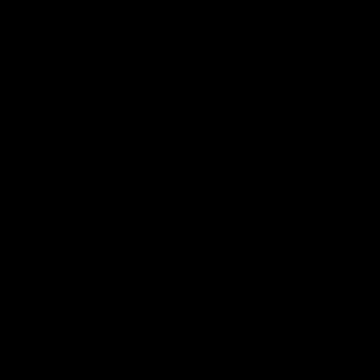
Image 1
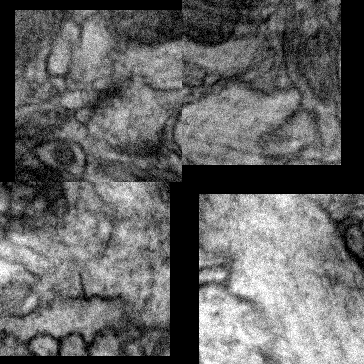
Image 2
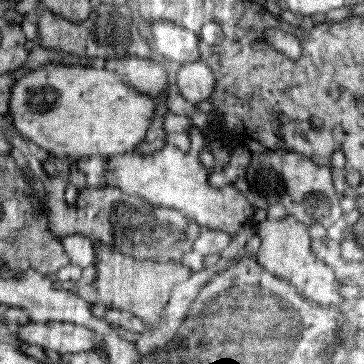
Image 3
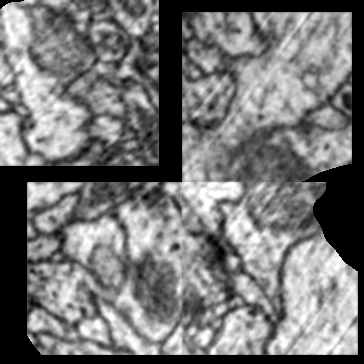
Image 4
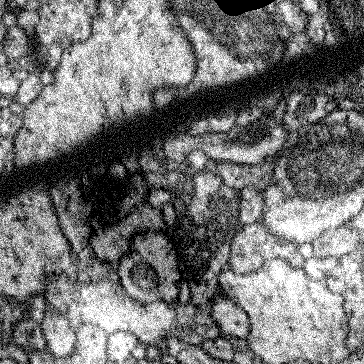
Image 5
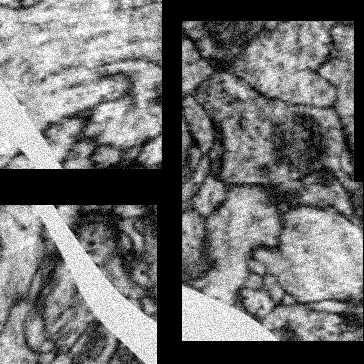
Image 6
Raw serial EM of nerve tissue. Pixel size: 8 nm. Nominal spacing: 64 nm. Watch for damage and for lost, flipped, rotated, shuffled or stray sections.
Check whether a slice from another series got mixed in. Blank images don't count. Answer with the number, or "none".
3

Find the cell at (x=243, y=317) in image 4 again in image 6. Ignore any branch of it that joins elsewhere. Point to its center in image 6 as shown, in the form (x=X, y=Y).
(x=157, y=103)

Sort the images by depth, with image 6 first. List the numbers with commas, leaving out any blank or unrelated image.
6, 4, 2, 5

